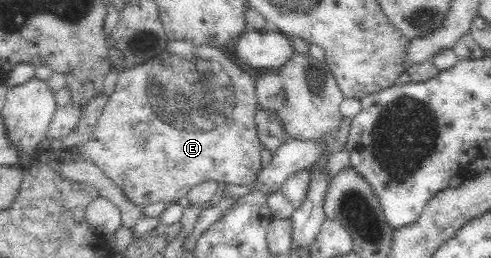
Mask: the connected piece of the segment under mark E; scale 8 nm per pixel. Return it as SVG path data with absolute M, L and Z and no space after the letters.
M170 40L149 61L133 65L120 73L114 91L103 108L89 139L74 152L53 155L58 163L88 161L115 183L121 193L141 209L152 203L174 204L199 183L216 181L251 186L261 173L262 143L259 139L254 78L223 48L195 44L189 40Z

